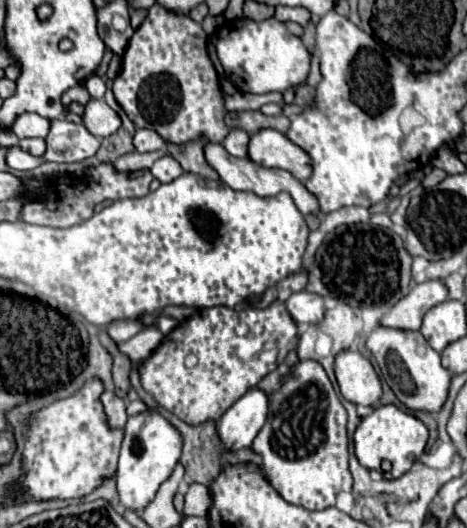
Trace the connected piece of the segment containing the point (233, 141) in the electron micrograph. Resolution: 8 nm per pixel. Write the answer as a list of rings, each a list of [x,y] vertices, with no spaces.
[[[230,129],[226,139],[222,141],[224,149],[234,157],[246,157],[246,145],[248,145],[248,133],[244,129]]]

